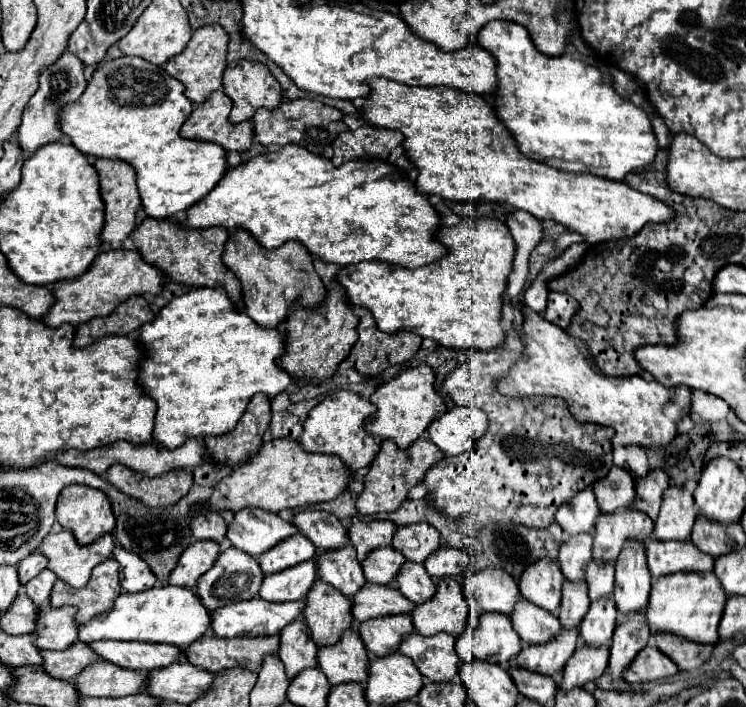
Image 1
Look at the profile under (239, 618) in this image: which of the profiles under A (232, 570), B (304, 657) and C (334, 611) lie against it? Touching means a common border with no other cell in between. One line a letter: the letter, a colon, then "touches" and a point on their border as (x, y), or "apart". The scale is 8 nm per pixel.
A: touches (234, 602)
B: touches (288, 623)
C: touches (302, 607)

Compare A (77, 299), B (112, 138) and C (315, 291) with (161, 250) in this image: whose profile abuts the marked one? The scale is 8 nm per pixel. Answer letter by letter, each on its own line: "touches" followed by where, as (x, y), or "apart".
A: touches (150, 264)
B: touches (157, 218)
C: touches (232, 270)

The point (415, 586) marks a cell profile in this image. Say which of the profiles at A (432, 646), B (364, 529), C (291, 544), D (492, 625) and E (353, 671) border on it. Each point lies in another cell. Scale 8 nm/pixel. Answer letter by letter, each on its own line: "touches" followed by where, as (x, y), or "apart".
A: apart
B: apart
C: apart
D: apart
E: apart

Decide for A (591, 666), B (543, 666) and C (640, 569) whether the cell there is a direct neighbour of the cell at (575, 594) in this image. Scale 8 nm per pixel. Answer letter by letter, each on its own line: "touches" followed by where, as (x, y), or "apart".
A: apart
B: touches (569, 628)
C: apart

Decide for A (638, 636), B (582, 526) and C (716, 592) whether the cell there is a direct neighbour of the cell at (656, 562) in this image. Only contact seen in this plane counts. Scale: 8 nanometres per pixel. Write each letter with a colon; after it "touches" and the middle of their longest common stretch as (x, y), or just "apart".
A: apart
B: apart
C: touches (682, 571)

